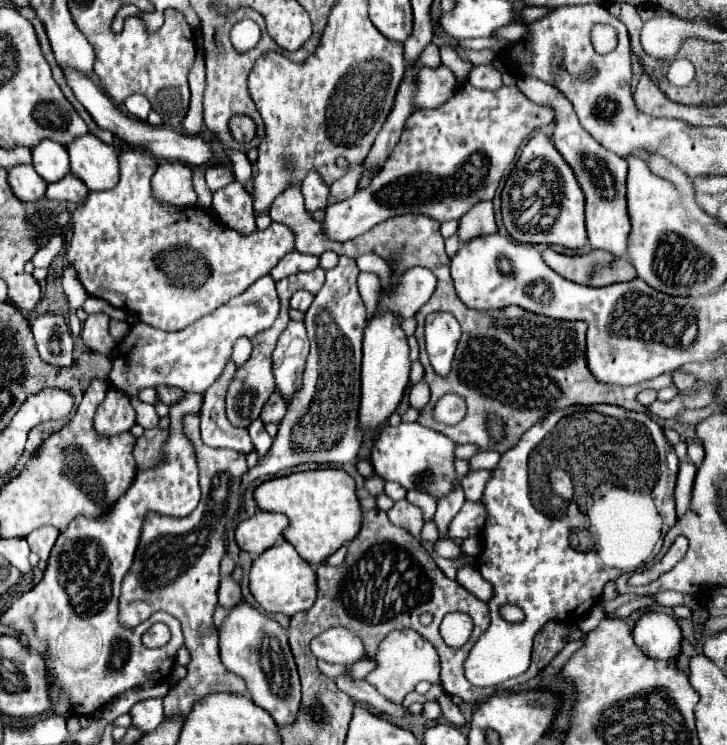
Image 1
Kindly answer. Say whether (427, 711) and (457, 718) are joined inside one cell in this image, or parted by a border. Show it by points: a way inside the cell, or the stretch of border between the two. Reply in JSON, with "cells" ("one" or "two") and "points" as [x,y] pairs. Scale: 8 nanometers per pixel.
{"cells":"two","points":[[437,699],[437,701],[440,703],[442,720]]}

